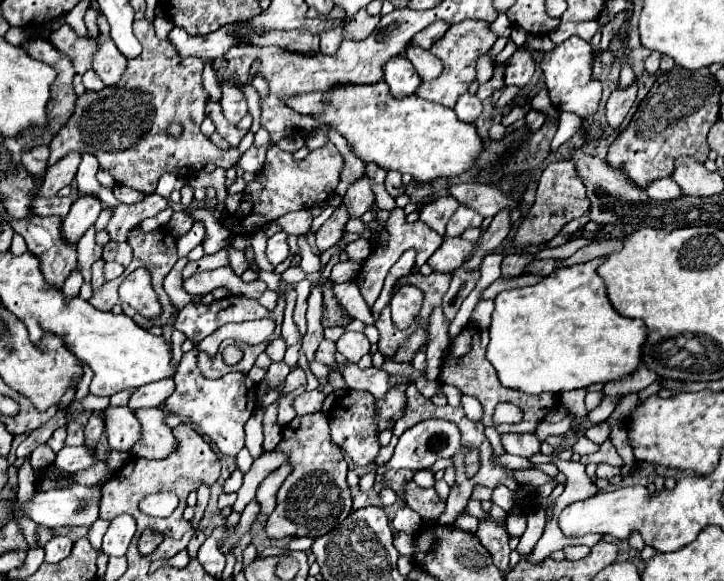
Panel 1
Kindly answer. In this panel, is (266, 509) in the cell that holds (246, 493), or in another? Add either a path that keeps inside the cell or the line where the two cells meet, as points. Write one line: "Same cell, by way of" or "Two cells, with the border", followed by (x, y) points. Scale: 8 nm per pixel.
Two cells, with the border (256, 498), (256, 492), (261, 481), (269, 473), (272, 473), (286, 462)

